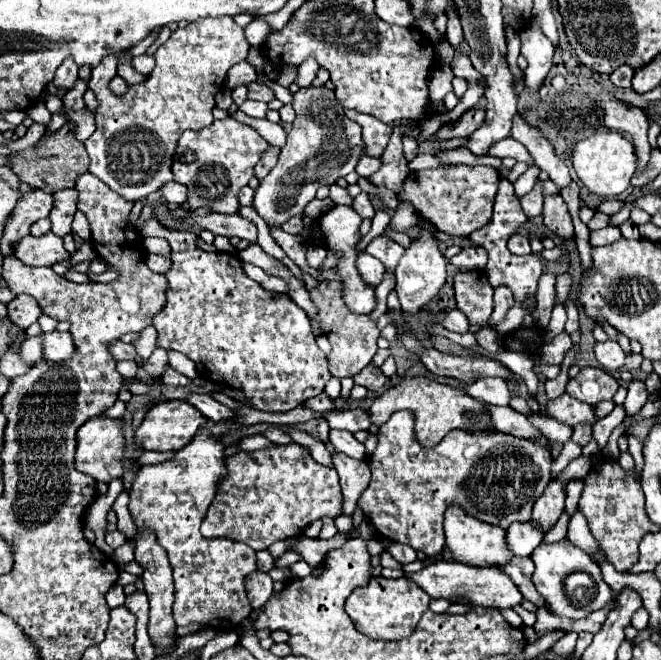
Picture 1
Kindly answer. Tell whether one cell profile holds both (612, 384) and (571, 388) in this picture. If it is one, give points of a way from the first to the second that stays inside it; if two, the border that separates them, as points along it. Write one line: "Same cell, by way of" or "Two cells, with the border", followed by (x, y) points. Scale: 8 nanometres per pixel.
Same cell, by way of (599, 396), (579, 395)

